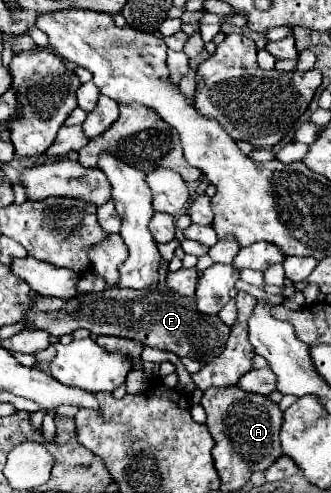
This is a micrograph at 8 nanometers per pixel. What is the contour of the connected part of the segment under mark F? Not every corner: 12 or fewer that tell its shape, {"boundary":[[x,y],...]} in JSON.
{"boundary":[[167,288],[39,298],[27,324],[85,328],[189,356],[223,352],[231,328]]}

